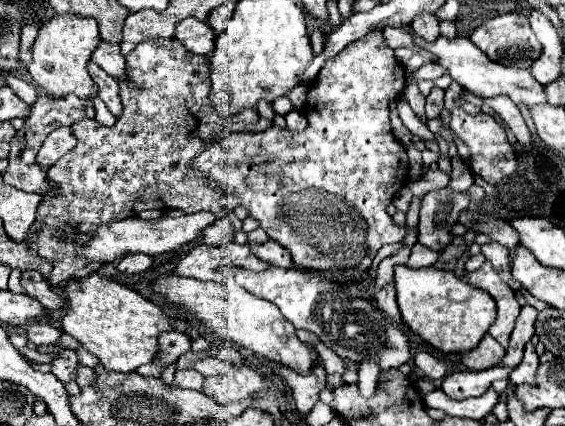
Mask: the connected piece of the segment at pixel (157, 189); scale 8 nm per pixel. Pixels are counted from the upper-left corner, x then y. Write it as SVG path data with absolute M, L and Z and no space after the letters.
M158 39L158 41L144 41L144 43L140 43L134 51L130 51L130 53L126 55L126 75L128 75L128 81L122 81L122 83L120 83L120 99L122 99L124 111L122 111L122 117L116 121L116 125L114 125L114 127L104 127L104 125L100 125L96 119L82 119L82 121L78 121L76 125L72 125L72 131L74 131L74 137L78 139L78 145L76 145L70 153L66 153L62 159L58 159L56 165L52 165L52 167L48 169L48 177L50 177L50 181L52 181L52 185L58 187L58 197L44 197L42 203L40 203L40 207L38 207L38 221L44 223L44 227L38 231L38 255L40 255L42 259L46 259L48 263L52 263L52 267L54 267L52 273L50 273L50 279L48 279L48 283L50 283L52 287L56 287L58 283L68 281L68 279L82 279L82 277L86 277L86 275L90 275L92 271L98 271L98 269L102 267L102 263L94 263L94 261L88 261L88 259L84 259L84 257L78 255L78 249L96 233L98 225L102 225L102 223L118 221L118 219L128 219L128 217L136 217L136 215L138 215L140 211L144 211L144 209L182 209L182 211L186 211L186 213L210 211L210 213L214 213L216 217L224 217L226 213L230 213L234 207L240 205L240 201L238 201L236 197L228 197L228 195L224 195L224 193L218 193L218 191L210 189L210 187L206 185L206 179L204 179L198 171L190 171L188 163L198 155L198 151L204 151L204 147L208 147L214 139L220 141L220 139L222 139L222 135L220 135L222 131L228 131L228 133L238 131L238 133L242 133L242 129L244 129L248 123L258 121L256 109L242 111L242 113L238 113L238 115L234 115L234 117L230 117L230 119L226 119L226 121L220 119L218 111L214 109L214 103L212 103L210 97L208 97L208 95L210 95L210 79L208 79L208 75L210 75L210 63L208 63L208 59L190 53L190 51L188 51L182 43L178 43L176 39Z

